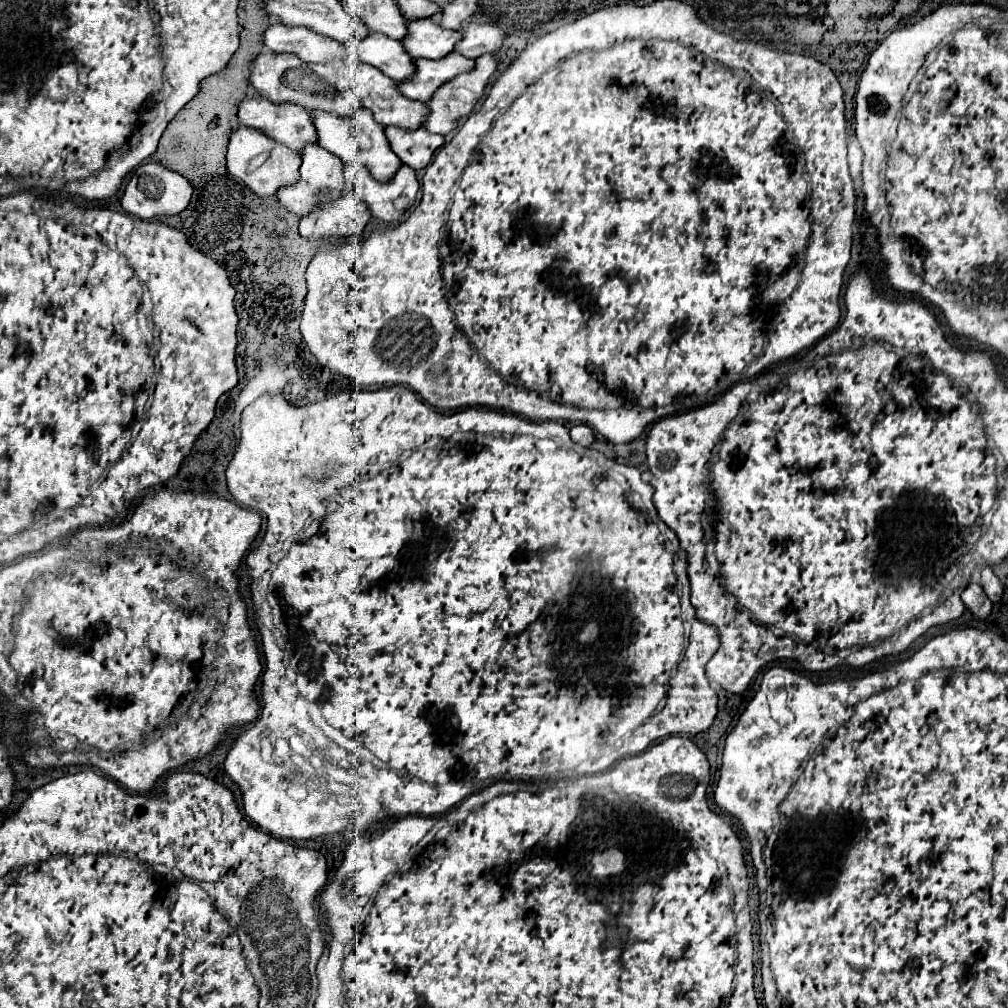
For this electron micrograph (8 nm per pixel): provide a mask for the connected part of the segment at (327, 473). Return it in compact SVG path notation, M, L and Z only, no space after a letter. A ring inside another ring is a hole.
M394 385L394 387L384 387L384 389L378 389L378 391L358 391L358 393L340 393L340 395L334 395L334 397L330 397L330 399L324 399L324 401L320 401L320 403L312 403L312 405L304 405L304 407L294 407L294 405L290 405L290 403L286 403L286 399L284 399L284 397L282 397L282 395L264 395L264 397L260 397L260 399L258 399L258 401L254 401L254 403L252 403L252 405L250 405L250 407L246 407L246 409L244 409L244 413L242 413L242 425L240 425L240 427L242 427L242 437L240 437L240 445L238 445L238 449L236 449L236 453L234 453L234 457L232 457L232 461L230 461L230 463L228 463L228 467L226 467L226 481L228 481L228 491L230 491L230 495L232 495L232 497L234 497L234 499L236 499L236 501L238 501L238 503L242 503L242 505L244 505L244 507L248 507L248 509L252 509L252 511L256 511L256 513L262 513L262 515L264 515L264 517L266 517L266 533L264 533L264 537L262 537L262 541L260 541L260 545L258 545L258 547L256 547L256 549L252 549L252 553L250 553L250 555L248 555L248 559L246 559L246 567L248 567L248 575L250 575L250 579L258 579L258 575L262 575L262 573L264 573L264 571L268 571L268 569L270 569L270 563L268 563L268 565L266 565L266 561L270 561L270 559L268 559L268 557L270 557L270 549L272 549L272 547L274 547L274 545L276 545L276 543L278 543L278 541L284 541L284 539L288 539L288 537L292 537L292 535L296 535L296 533L300 533L300 537L298 537L298 539L296 539L296 541L294 541L294 543L292 543L292 545L290 545L290 549L288 549L288 553L286 553L286 557L284 557L284 559L286 559L286 561L282 561L282 565L290 565L290 567L286 567L286 569L284 569L284 567L282 567L282 577L276 577L276 573L274 573L274 575L272 575L272 583L270 583L270 585L268 585L268 603L270 603L270 609L272 609L272 619L274 619L274 627L276 627L276 629L278 629L278 631L282 631L282 635L286 635L286 639L288 639L288 641L292 641L292 643L306 643L306 639L310 639L310 643L322 643L322 647L292 647L292 669L294 669L294 673L296 673L296 685L298 685L298 687L296 687L296 685L294 685L294 683L292 683L292 681L290 681L290 679L286 679L286 653L284 653L284 651L282 651L282 649L278 649L278 645L276 645L276 639L274 639L274 635L272 635L272 631L270 631L270 629L268 629L268 627L264 627L264 625L260 625L260 623L258 623L258 631L260 631L260 637L262 637L262 651L264 651L264 659L266 659L266 667L264 667L264 675L262 675L262 689L260 689L260 703L262 703L262 705L260 705L260 711L258 711L258 717L256 717L256 719L254 719L254 721L252 721L252 723L248 723L248 729L244 729L244 731L242 731L242 733L240 733L240 735L238 735L238 737L236 737L236 739L234 739L234 741L232 741L232 745L230 745L230 749L228 749L228 753L226 753L226 761L224 761L224 769L226 769L226 773L228 773L228 775L230 775L230 779L232 779L232 781L234 781L234 783L236 783L236 785L238 785L238 789L240 789L240 791L242 791L242 807L244 807L244 813L246 813L246 815L248 815L248 817L250 817L250 819L252 819L252 821L254 821L254 823L256 823L256 825L258 825L258 827L262 827L262 829L264 829L264 831L268 831L268 833L272 833L272 835L274 835L274 837L280 837L280 839L316 839L316 837L322 837L322 835L332 835L332 833L340 833L340 831L346 831L346 829L348 829L348 827L354 827L354 829L356 829L356 831L370 831L370 829L372 829L372 827L374 827L374 825L378 825L378 823L384 823L384 821L390 821L390 819L398 819L398 817L406 817L406 815L426 815L426 817L436 817L436 815L444 815L444 813L448 813L448 811L452 811L452 809L456 809L456 807L458 807L458 805L460 805L460 803L462 803L462 801L466 801L466 797L468 797L468 795L472 795L472 791L474 791L474 793L478 793L478 791L484 791L484 789L488 789L488 787L492 787L492 785L494 785L494 783L500 783L500 781L504 781L504 783L514 783L514 785L516 785L516 791L540 791L540 789L544 789L544 787L560 787L560 783L564 783L564 781L568 781L568 779L570 779L570 783L572 783L572 779L580 779L580 777L588 777L588 775L600 775L600 773L606 773L606 771L610 771L610 769L612 769L612 767L616 767L616 763L618 763L618 761L624 761L624 759L626 759L626 755L638 755L638 753L642 753L642 751L644 751L644 749L646 749L646 747L650 747L650 743L652 743L652 741L656 741L656 739L660 739L660 737L666 737L666 735L674 735L674 733L692 733L692 735L696 735L696 733L702 733L702 731L706 731L706 729L708 729L708 727L710 727L710 725L712 725L712 721L714 721L714 717L716 717L716 711L718 711L718 697L716 697L716 691L714 691L714 689L712 689L712 687L710 687L710 683L708 683L708 677L706 677L706 671L704 671L704 667L706 667L706 663L708 663L708 659L710 659L710 655L712 655L712 653L714 653L714 651L716 651L716 649L718 649L718 643L720 643L720 639L718 639L718 631L716 631L716 629L714 629L714 625L710 625L710 623L702 623L702 621L698 621L698 617L696 617L696 609L694 609L694 607L692 607L692 605L690 605L690 601L688 601L688 595L690 595L690 589L688 589L688 573L686 573L686 553L684 553L684 551L682 551L682 549L680 549L680 545L679 545L679 540L678 540L678 538L677 538L677 536L676 536L676 534L675 534L675 533L674 533L674 532L673 532L673 531L672 531L672 530L670 530L670 529L668 529L668 527L666 527L666 525L664 525L664 523L662 523L662 519L658 519L658 513L656 513L656 507L654 507L654 503L652 503L652 493L654 493L654 489L652 489L652 486L651 486L651 485L650 485L650 484L647 484L647 483L644 483L644 482L643 482L643 480L642 480L642 478L641 478L641 472L640 472L640 471L639 471L639 470L638 470L638 469L636 469L636 468L635 468L635 467L632 467L632 466L629 466L629 465L624 465L624 464L620 464L620 463L617 463L617 462L616 462L616 461L614 461L614 460L610 460L610 459L608 459L608 457L606 457L606 455L602 455L602 453L600 453L600 451L594 451L594 449L588 449L588 447L580 447L580 445L578 445L578 443L574 443L574 441L572 441L572 439L570 439L570 435L568 435L568 429L566 429L566 427L562 427L562 425L558 425L558 423L530 423L530 421L522 421L522 419L518 419L518 417L514 417L514 415L502 415L502 419L498 419L498 421L496 421L496 415L494 415L494 413L492 413L492 419L490 419L490 417L488 417L488 413L486 413L486 415L484 415L484 417L482 417L482 433L476 433L476 431L466 431L466 427L458 427L458 421L456 421L456 417L454 417L454 415L450 415L450 413L440 413L440 411L436 411L436 409L432 409L432 407L430 407L430 405L426 405L426 403L422 403L422 401L420 401L420 399L418 399L418 395L416 395L416 393L414 393L414 391L410 391L410 389L408 389L408 387L404 387L404 385ZM496 423L498 423L498 429L500 429L500 425L502 425L502 439L486 439L486 441L484 441L484 439L482 439L482 433L492 433L492 431L494 431L494 429L496 429ZM628 484L629 484L629 486L630 486L630 485L634 485L634 487L632 487L632 489L634 489L634 491L638 491L638 493L640 493L640 495L642 495L642 501L644 501L644 505L646 505L646 509L648 509L648 513L650 513L650 517L652 517L652 521L654 521L654 523L650 523L650 519L646 519L646 511L642 511L642 503L640 503L640 499L638 499L638 495L634 495L634 491L632 491L632 489L628 489ZM674 555L678 555L678 579L676 579L676 575L674 575ZM678 583L686 583L686 585L684 585L684 589L682 589L682 593L680 593L680 595L682 595L682 617L680 617L680 595L678 595ZM682 619L684 619L684 621L686 621L686 629L688 629L688 643L686 643L686 635L684 635L684 627L682 627ZM616 665L618 665L618 667L622 667L622 671L626 671L626 677L628 677L628 685L626 685L626 687L624 687L624 693L618 693L618 695L614 695L614 693L612 693L612 691L616 691ZM634 689L648 689L648 695L646 695L646 697L648 697L648 703L650 703L650 701L660 701L660 703L658 703L658 705L656 705L656 709L650 709L650 711L652 711L652 713L650 713L650 711L648 711L648 709L646 709L646 711L644 711L644 695L640 695L640 693L638 693L638 691L636 691L636 693L634 693ZM604 697L610 697L610 701L606 701L606 703L602 703L602 699L604 699ZM574 727L576 727L576 735L578 735L578 745L576 745L576 751L574 751L574 747L572 747L572 733L574 733Z

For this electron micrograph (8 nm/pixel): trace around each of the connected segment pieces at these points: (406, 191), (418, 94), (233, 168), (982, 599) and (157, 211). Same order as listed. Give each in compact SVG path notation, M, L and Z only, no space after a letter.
M404 163L394 173L392 181L386 181L386 183L374 179L374 175L366 167L360 167L360 165L344 165L344 177L346 177L346 183L356 191L358 199L362 199L370 207L372 215L378 217L380 221L400 219L402 211L408 209L410 203L414 203L414 197L416 197L418 187L420 187L418 179L416 179L416 171Z
M450 53L442 59L414 59L414 75L396 83L396 89L402 95L418 101L426 101L430 93L434 93L446 79L460 75L462 71L470 71L474 67L472 59L466 59L458 53Z
M240 125L238 131L232 133L226 159L228 159L228 165L226 165L228 173L242 179L244 185L248 185L254 193L262 197L272 197L278 191L278 187L298 181L298 169L300 169L298 151L288 149L286 145L274 141L268 135L262 135L262 131L254 127Z
M970 581L968 587L962 591L962 601L978 619L984 619L992 609L992 601L986 597L982 587L974 581Z
M144 163L136 167L128 177L122 197L122 207L140 219L154 219L158 215L174 215L184 211L190 203L192 193L194 193L192 185L182 175L162 167L160 163Z

